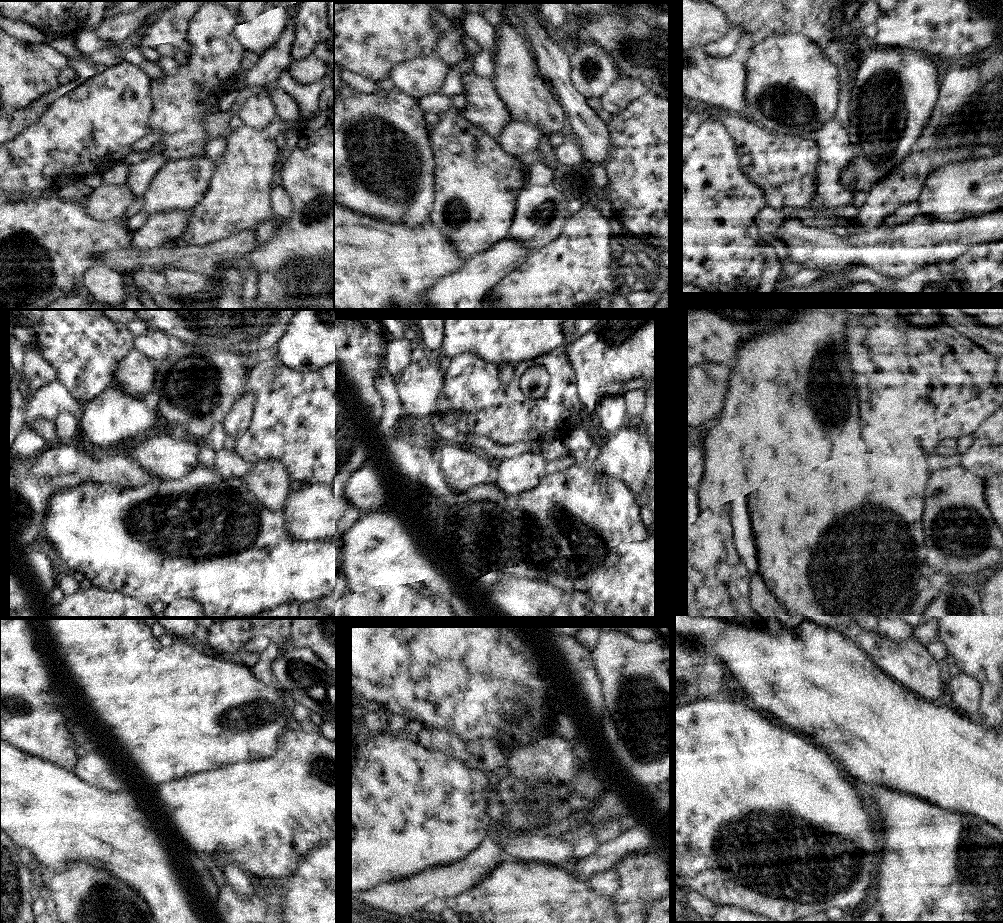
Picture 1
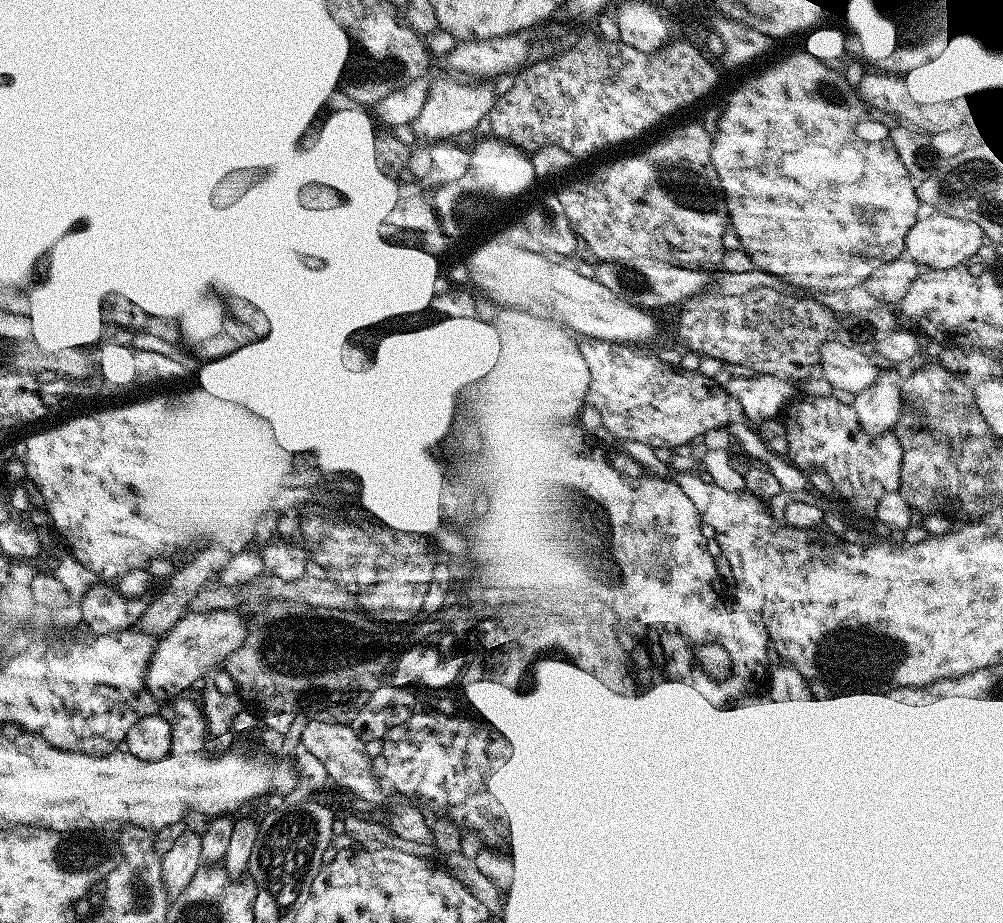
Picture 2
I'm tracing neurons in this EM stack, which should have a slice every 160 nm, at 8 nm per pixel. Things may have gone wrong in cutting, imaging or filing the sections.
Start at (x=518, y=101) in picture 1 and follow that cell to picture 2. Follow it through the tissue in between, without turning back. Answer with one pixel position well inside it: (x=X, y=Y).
(x=244, y=834)

